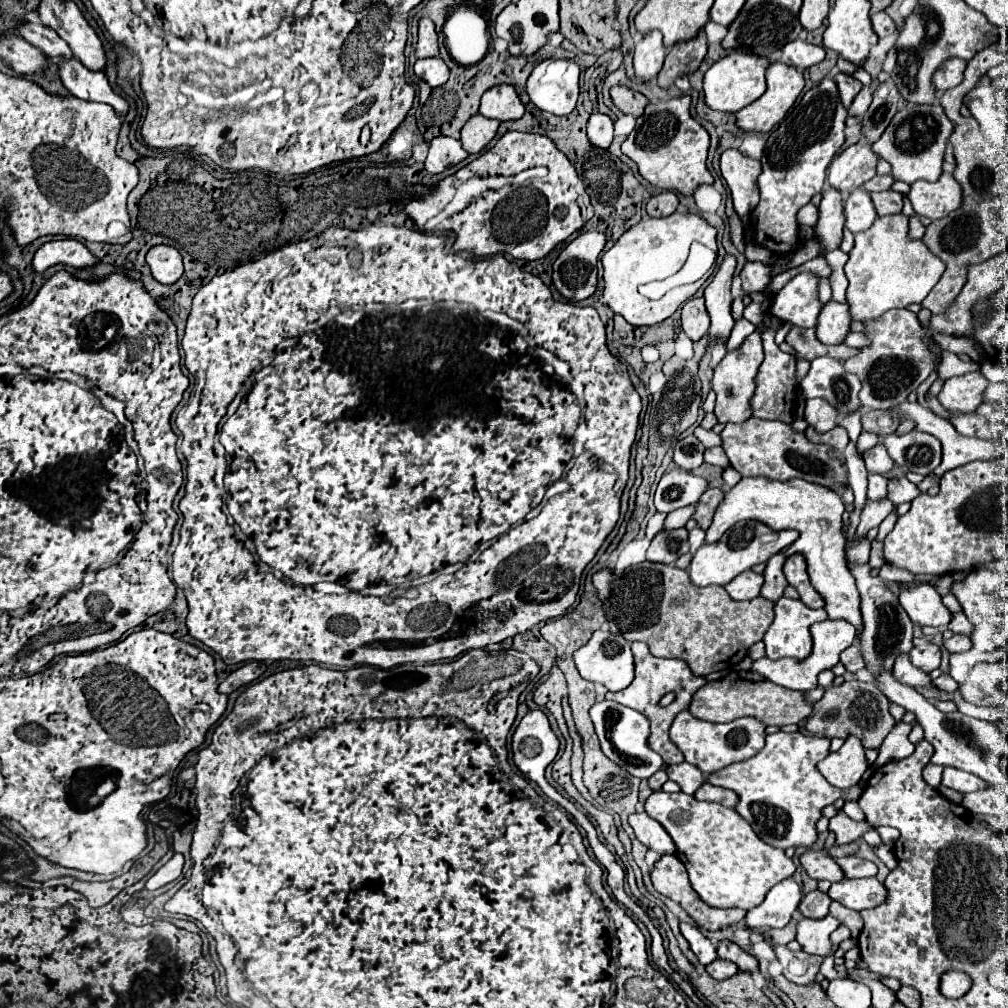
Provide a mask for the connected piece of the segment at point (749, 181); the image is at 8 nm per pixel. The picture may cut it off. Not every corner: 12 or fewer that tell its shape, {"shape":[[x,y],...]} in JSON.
{"shape":[[721,154],[721,174],[739,216],[759,204],[759,160]]}

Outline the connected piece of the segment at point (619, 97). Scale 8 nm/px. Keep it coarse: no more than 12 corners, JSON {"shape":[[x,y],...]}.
{"shape":[[613,86],[613,104],[641,116],[649,100],[625,86]]}

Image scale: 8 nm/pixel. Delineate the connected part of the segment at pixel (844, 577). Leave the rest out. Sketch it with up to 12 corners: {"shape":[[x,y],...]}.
{"shape":[[741,478],[705,544],[739,520],[797,530],[831,620],[861,628],[841,496],[793,478]]}

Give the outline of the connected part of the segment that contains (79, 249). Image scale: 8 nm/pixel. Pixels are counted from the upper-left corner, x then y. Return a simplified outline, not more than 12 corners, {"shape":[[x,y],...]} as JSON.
{"shape":[[75,238],[45,242],[31,260],[49,266],[93,266],[97,258]]}

